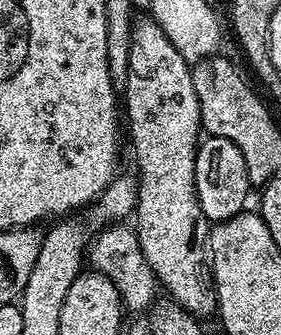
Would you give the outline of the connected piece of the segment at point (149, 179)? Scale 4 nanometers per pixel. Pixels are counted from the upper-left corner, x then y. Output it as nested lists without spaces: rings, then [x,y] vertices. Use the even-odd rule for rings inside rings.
[[[140,16],[133,22],[133,29],[130,33],[130,54],[128,55],[127,79],[124,86],[124,121],[130,124],[130,141],[134,144],[134,157],[138,160],[138,169],[136,168],[138,179],[138,207],[136,210],[136,218],[138,217],[138,225],[136,224],[136,232],[138,234],[138,242],[142,248],[146,262],[150,270],[154,272],[154,276],[158,278],[159,284],[163,290],[166,289],[171,293],[169,295],[178,305],[182,306],[189,313],[193,313],[198,319],[204,317],[215,316],[218,307],[218,293],[214,290],[214,278],[212,276],[211,266],[208,264],[208,222],[204,211],[200,207],[200,199],[196,195],[196,155],[200,138],[203,136],[202,116],[200,115],[200,99],[196,99],[196,87],[194,86],[194,74],[192,72],[191,62],[184,59],[184,55],[180,55],[180,51],[176,51],[176,47],[172,47],[172,39],[168,39],[168,35],[164,35],[164,31],[153,16]]]

